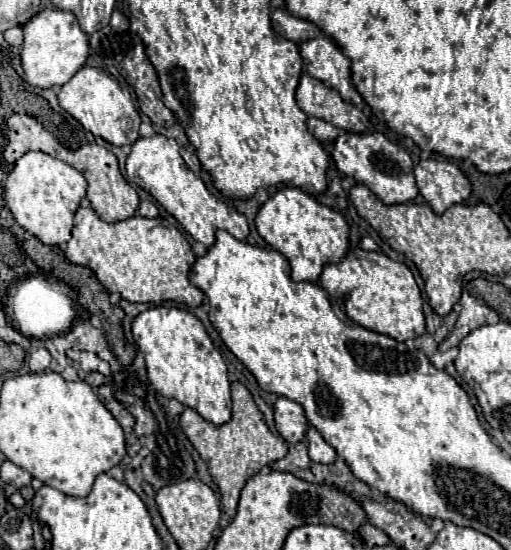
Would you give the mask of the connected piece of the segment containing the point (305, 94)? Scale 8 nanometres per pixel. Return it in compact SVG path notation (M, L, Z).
M309 74L301 76L297 88L297 104L307 116L325 120L347 132L361 134L369 124L369 120L359 108L343 102L339 92L327 88L321 80L311 78Z

